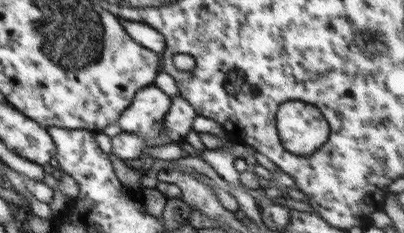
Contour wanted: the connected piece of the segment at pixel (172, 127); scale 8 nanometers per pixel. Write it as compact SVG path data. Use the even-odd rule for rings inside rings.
M178 93L171 99L170 110L166 112L164 118L164 133L172 143L178 143L185 139L189 131L192 131L192 123L198 117L196 109L186 99L182 99L182 94Z

